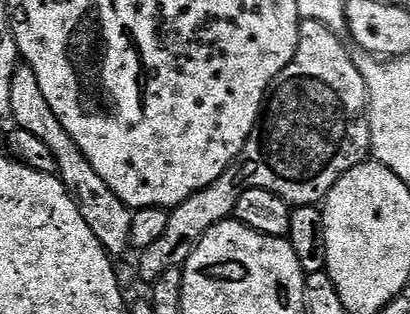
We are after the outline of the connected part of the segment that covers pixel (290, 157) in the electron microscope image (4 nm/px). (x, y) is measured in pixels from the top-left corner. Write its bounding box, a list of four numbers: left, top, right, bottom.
[138,23,371,283]

